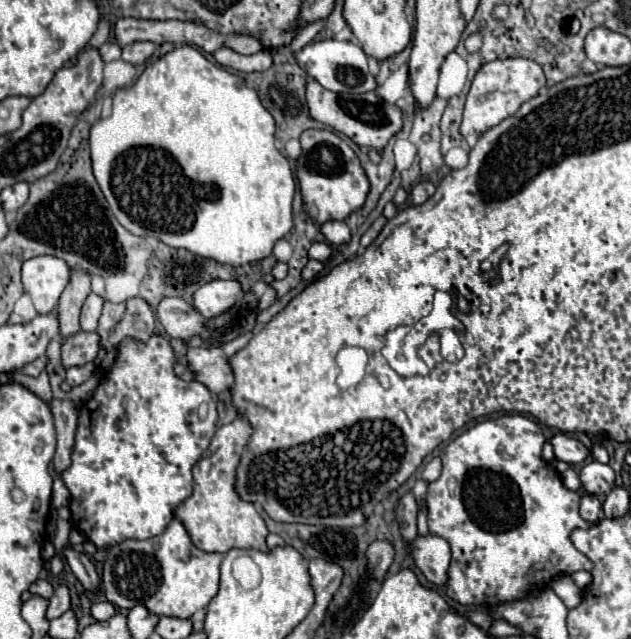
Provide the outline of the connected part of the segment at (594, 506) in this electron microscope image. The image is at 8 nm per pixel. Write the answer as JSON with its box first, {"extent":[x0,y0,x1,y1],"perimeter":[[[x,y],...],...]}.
{"extent":[580,494,602,522],"perimeter":[[[588,494],[588,496],[584,496],[582,498],[582,502],[580,502],[580,516],[586,520],[586,522],[598,522],[600,520],[600,508],[602,508],[602,504],[598,502],[598,498],[596,496],[592,496],[592,494]]]}

